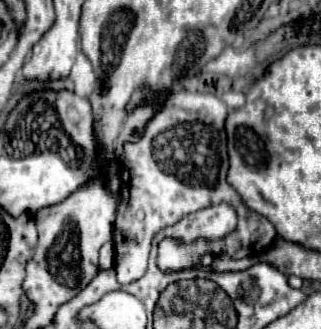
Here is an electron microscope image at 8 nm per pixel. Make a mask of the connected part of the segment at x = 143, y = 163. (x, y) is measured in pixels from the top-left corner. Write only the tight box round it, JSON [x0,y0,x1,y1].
[113,85,277,285]

